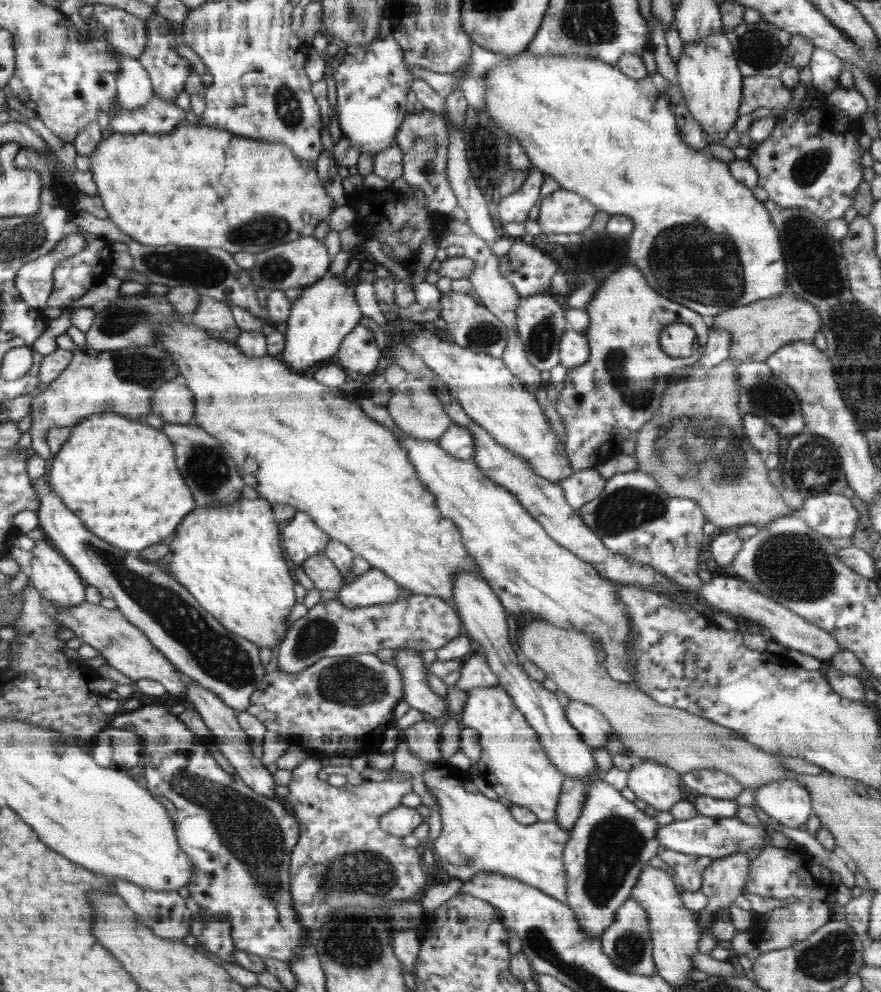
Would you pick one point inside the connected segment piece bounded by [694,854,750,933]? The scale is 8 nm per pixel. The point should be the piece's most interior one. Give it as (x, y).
(723, 881)

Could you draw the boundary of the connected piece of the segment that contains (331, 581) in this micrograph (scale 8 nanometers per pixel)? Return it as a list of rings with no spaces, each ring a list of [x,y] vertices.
[[[325,554],[305,560],[302,567],[308,578],[314,582],[315,588],[339,590],[343,586],[343,576]]]

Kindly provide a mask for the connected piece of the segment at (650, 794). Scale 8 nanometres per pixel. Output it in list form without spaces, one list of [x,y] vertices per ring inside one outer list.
[[[643,759],[627,773],[628,788],[657,811],[668,812],[682,798],[680,773],[665,764]]]

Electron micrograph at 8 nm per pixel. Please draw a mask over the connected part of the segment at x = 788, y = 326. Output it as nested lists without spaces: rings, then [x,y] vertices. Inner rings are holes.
[[[782,294],[746,306],[729,308],[710,318],[709,324],[712,329],[730,331],[729,357],[746,363],[765,362],[773,352],[796,341],[813,342],[816,333],[821,330],[822,321],[813,304]]]

